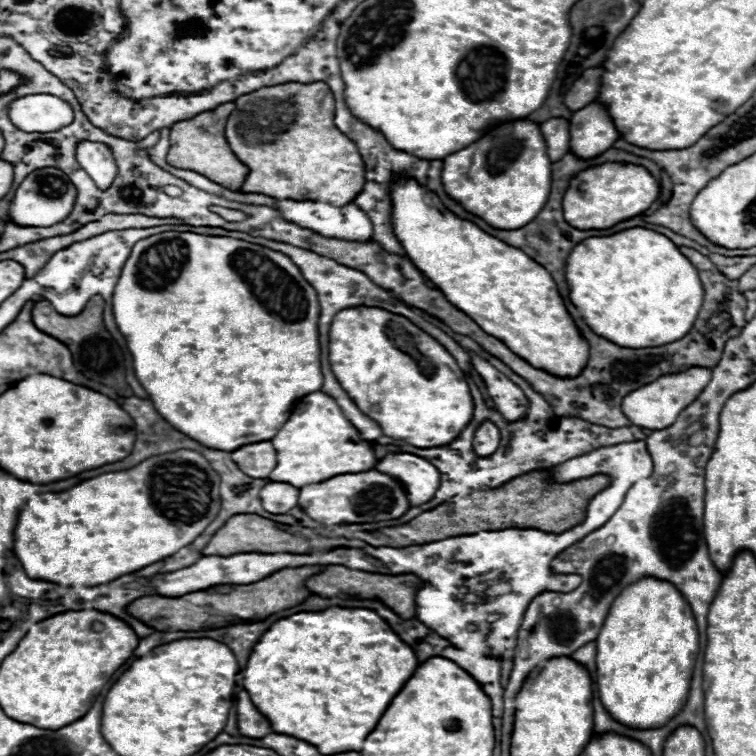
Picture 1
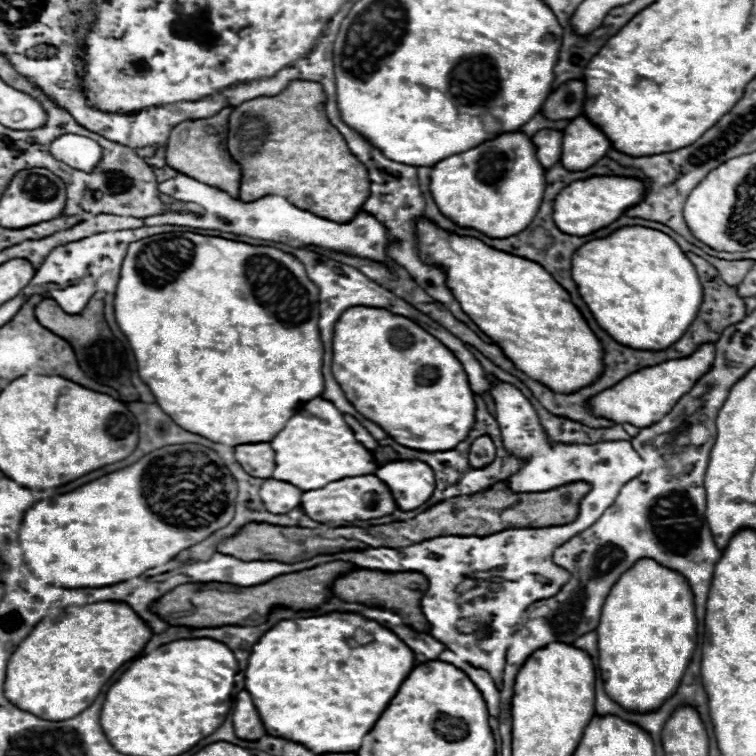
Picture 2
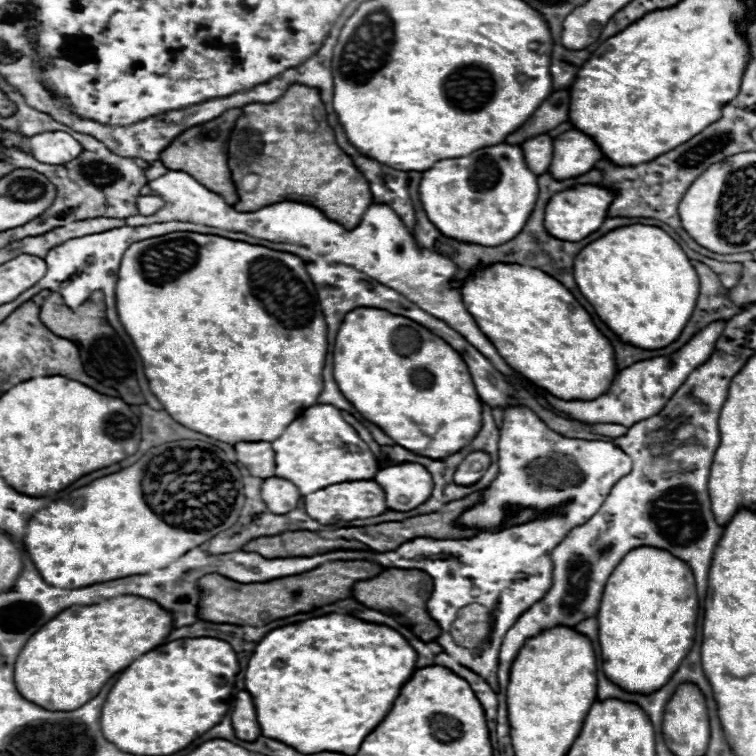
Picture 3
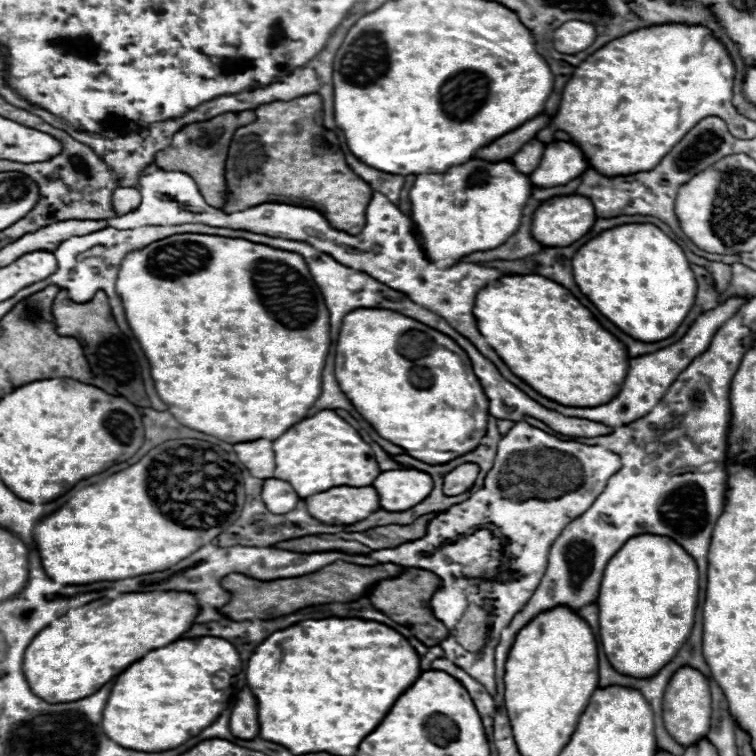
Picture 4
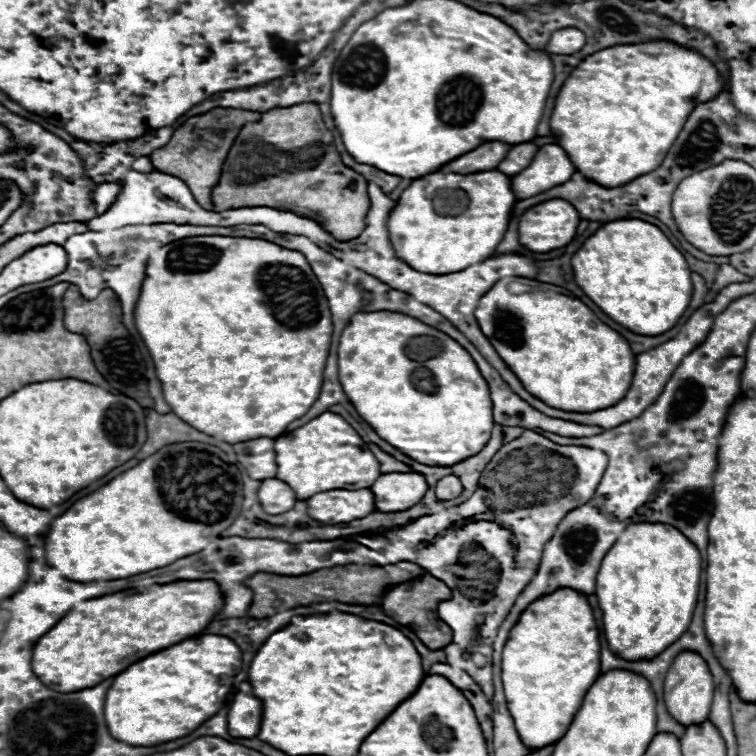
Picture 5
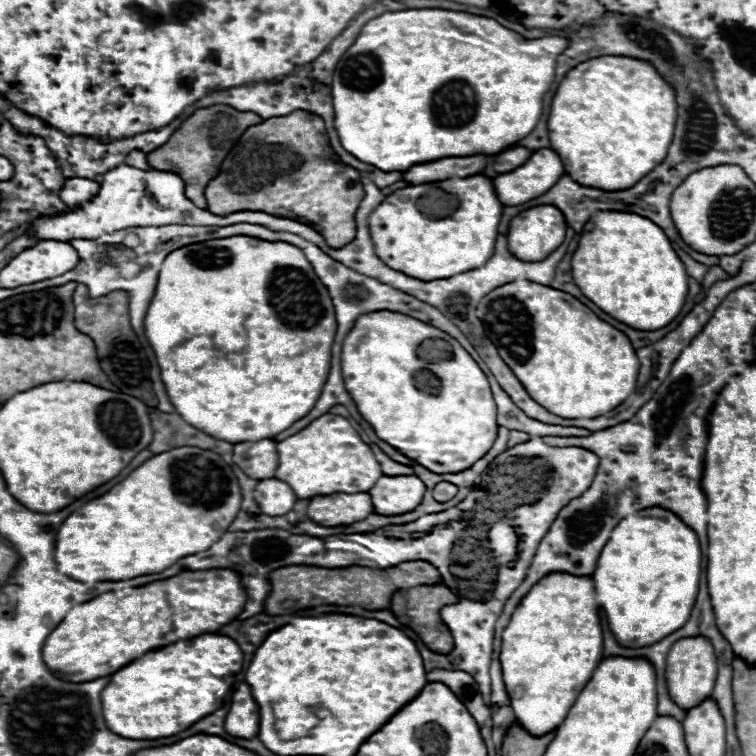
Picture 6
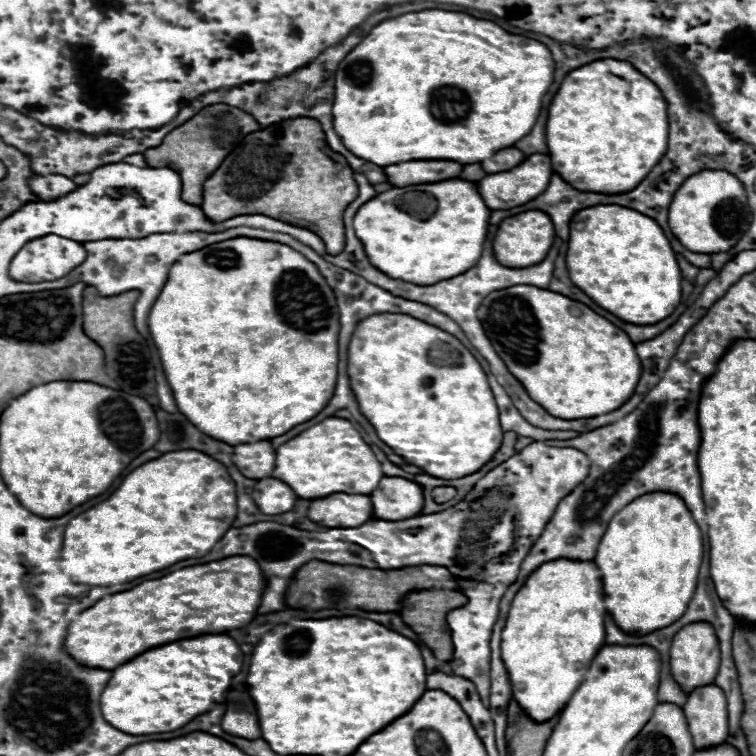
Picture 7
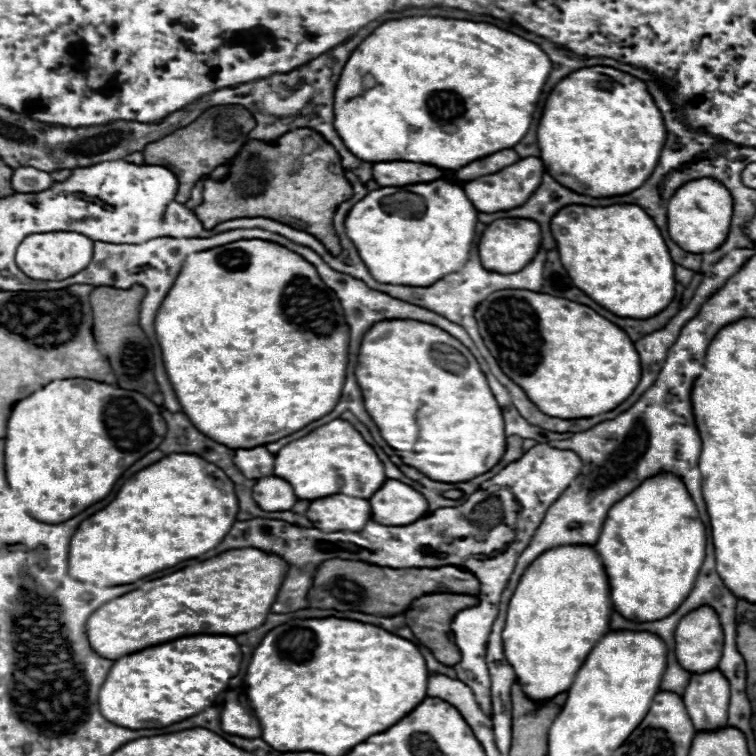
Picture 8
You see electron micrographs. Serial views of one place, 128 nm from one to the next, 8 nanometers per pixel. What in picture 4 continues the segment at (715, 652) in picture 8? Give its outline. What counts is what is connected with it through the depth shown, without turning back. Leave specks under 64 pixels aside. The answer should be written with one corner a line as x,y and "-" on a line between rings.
692,666
676,670
664,694
664,726
670,732
670,736
674,736
682,746
688,746
704,738
710,728
710,712
712,712
712,700
706,676
702,672
696,672
696,668

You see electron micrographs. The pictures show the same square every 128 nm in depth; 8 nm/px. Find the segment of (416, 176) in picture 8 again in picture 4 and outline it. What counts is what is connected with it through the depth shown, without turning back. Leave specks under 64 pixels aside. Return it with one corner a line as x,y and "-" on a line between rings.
544,114
532,118
530,122
522,124
520,128
516,128
514,132
506,134
506,136
500,136
496,138
492,144
480,148
478,152
474,152
472,158
482,158
482,160
488,160
488,162
502,162
502,160
508,160
516,154
516,150
526,144
528,140
532,140
540,128
548,126
550,124
550,118
546,118

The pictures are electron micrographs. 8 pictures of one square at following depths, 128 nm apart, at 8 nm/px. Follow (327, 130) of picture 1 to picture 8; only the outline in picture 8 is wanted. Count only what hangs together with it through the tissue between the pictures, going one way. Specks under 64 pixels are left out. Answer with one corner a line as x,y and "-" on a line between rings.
296,128
272,142
248,142
224,180
206,180
204,200
194,212
204,228
214,228
234,218
272,218
296,230
310,232
332,256
338,256
342,248
332,218
338,204
350,196
352,186
344,178
338,152
318,132

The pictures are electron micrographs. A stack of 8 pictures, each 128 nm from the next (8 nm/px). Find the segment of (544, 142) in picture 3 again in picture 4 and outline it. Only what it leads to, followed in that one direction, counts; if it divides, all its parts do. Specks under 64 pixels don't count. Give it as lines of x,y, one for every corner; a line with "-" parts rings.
530,140
528,144
524,144
510,160
512,164
518,168
518,172
522,174
530,174
536,170
536,166
540,164
540,158
542,158
542,152
544,152
546,144
542,144
540,140

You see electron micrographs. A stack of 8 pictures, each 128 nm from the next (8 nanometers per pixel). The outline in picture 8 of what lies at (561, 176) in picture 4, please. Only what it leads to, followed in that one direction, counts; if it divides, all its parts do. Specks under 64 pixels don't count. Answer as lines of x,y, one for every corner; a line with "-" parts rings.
522,158
512,168
504,168
504,172
496,172
492,176
482,176
480,180
472,180
464,184
464,192
468,200
474,204
478,212
498,212
498,210
510,210
520,204
524,204
530,194
538,188
544,174
544,166
540,158

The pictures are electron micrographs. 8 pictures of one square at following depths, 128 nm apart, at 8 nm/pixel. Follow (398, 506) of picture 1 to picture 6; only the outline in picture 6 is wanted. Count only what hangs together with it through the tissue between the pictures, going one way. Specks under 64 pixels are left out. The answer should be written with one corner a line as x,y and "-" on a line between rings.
336,492
332,496
314,496
308,504
308,516
320,526
348,526
374,512
368,492

